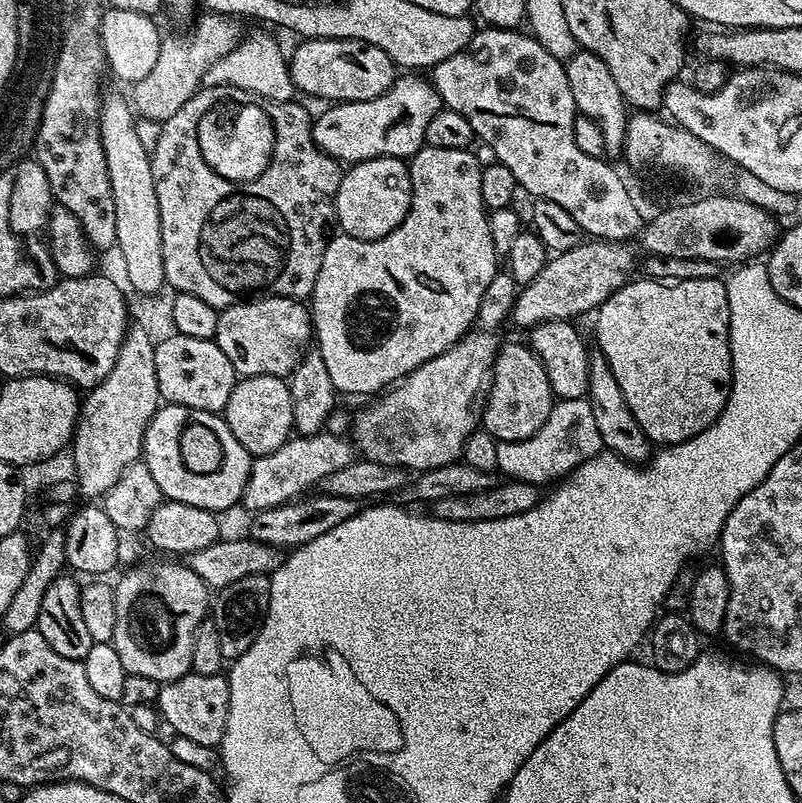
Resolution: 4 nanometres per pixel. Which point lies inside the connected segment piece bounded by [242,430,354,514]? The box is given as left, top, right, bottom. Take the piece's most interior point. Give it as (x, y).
(285, 474)

